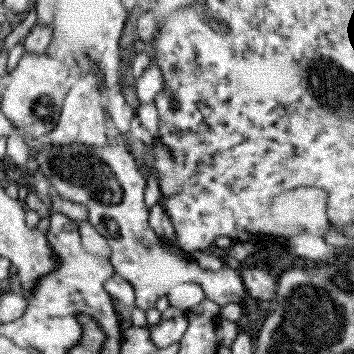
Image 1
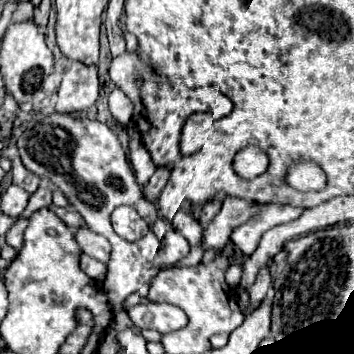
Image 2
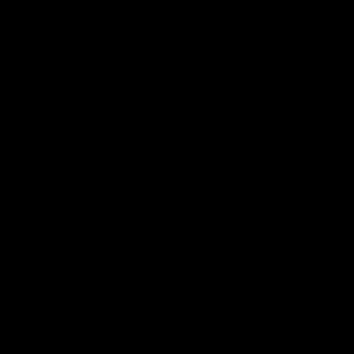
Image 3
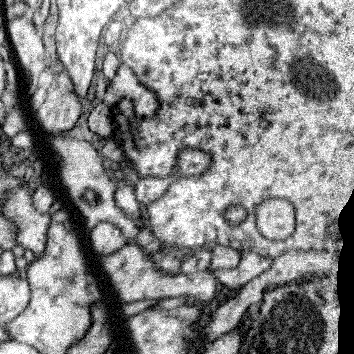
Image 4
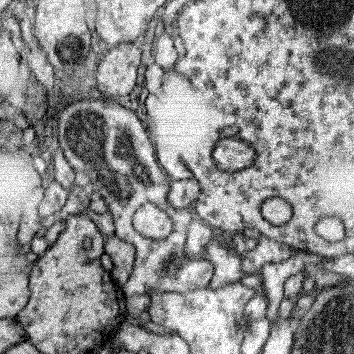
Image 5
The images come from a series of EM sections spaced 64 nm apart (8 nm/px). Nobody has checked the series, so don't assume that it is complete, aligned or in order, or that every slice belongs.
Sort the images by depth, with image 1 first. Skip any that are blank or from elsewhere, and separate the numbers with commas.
1, 4, 2, 5

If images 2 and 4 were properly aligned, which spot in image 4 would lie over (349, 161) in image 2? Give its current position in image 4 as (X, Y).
(321, 214)

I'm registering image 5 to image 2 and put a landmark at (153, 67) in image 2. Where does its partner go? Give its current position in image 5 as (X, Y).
(199, 82)

